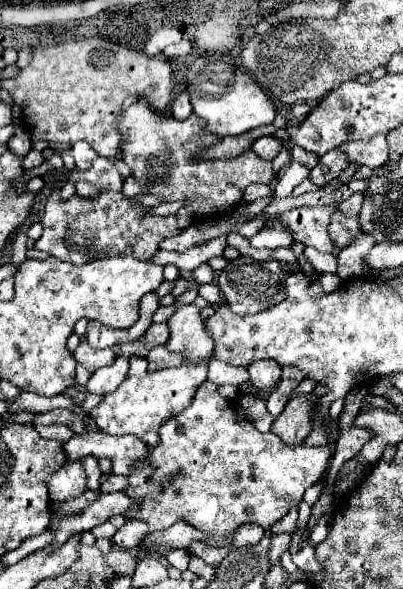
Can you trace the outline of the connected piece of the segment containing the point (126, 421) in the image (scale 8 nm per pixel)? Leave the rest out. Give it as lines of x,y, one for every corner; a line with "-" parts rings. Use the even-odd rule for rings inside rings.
132,357
126,379
114,393
104,395
102,403
90,411
90,417
106,433
134,435
140,441
146,441
148,447
154,447
158,445
160,425
164,425
170,417
182,413
182,409
190,405
196,389
206,381
206,371
208,369
204,363
196,365
182,363
176,369
150,371
148,361
144,357

